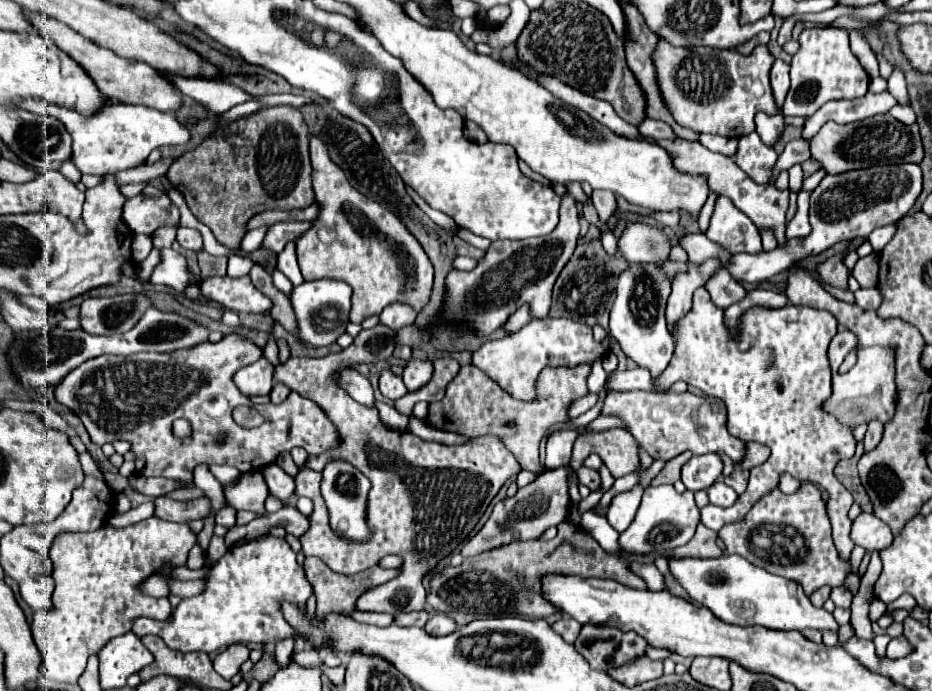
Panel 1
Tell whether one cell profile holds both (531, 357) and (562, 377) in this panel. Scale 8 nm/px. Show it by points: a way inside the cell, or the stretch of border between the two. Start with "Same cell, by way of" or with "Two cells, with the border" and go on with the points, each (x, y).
Two cells, with the border (527, 402), (536, 398), (535, 383), (544, 368), (562, 366), (575, 368), (582, 364), (591, 365)

